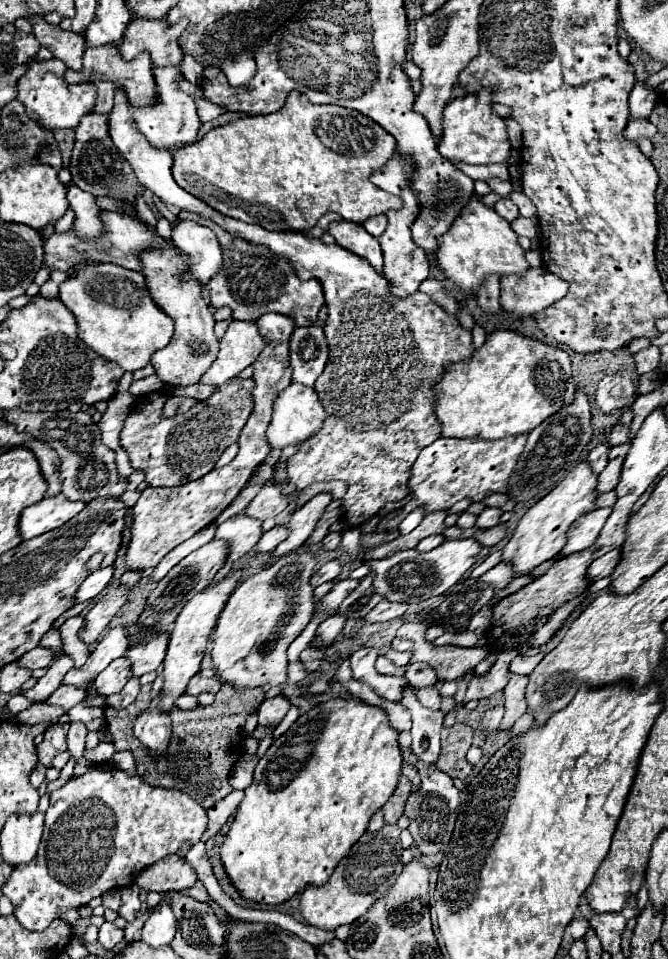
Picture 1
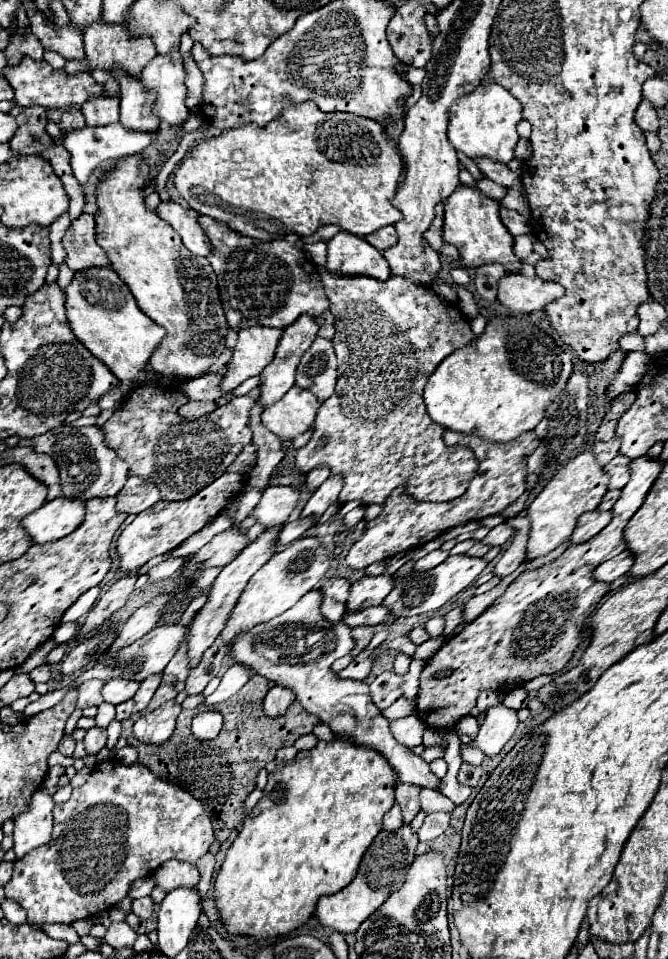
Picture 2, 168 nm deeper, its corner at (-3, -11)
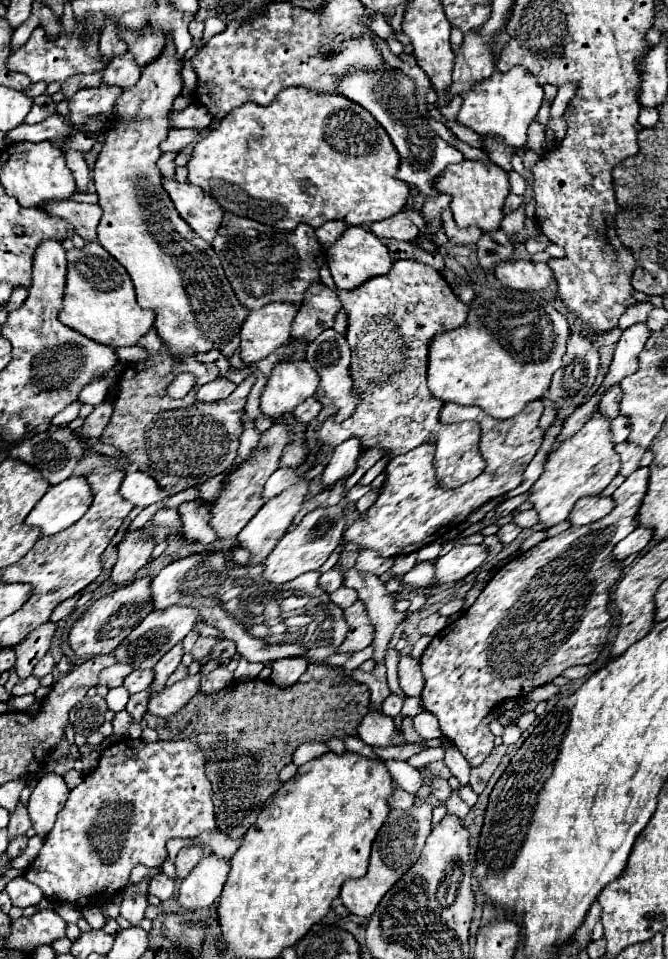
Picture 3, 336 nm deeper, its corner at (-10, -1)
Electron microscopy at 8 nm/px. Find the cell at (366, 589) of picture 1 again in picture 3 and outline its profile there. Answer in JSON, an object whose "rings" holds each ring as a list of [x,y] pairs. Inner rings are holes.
{"rings":[[[362,550],[358,554],[358,560],[356,560],[356,568],[362,570],[362,572],[372,572],[376,576],[384,574],[386,570],[390,570],[394,566],[394,558],[382,558],[378,556],[378,552],[374,550]]]}

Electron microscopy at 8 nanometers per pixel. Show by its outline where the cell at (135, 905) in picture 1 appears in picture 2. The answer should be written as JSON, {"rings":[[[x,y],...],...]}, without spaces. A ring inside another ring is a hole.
{"rings":[[[147,896],[147,898],[139,898],[139,900],[133,900],[133,908],[131,908],[131,912],[135,914],[135,916],[139,916],[139,918],[149,918],[151,914],[153,914],[153,908],[155,908],[155,904],[151,902],[151,898]]]}

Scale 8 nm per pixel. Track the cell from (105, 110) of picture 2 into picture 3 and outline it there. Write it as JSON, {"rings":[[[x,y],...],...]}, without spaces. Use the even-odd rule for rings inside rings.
{"rings":[[[130,52],[112,58],[108,64],[108,70],[104,72],[104,82],[112,84],[112,86],[118,84],[124,90],[128,90],[132,84],[136,84],[136,80],[140,80],[140,66],[138,66],[134,54],[130,54]]]}

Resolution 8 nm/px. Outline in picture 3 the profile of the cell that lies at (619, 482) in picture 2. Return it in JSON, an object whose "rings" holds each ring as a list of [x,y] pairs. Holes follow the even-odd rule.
{"rings":[[[622,442],[622,444],[616,444],[614,448],[622,460],[622,468],[620,468],[620,474],[622,476],[630,476],[638,464],[640,464],[640,458],[642,454],[646,452],[646,448],[638,446],[638,444],[630,444],[630,442]]]}

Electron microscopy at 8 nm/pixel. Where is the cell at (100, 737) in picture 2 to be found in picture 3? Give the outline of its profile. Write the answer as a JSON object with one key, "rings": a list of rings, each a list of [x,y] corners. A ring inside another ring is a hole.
{"rings":[[[126,710],[118,712],[118,714],[116,714],[116,718],[112,720],[114,734],[116,734],[116,736],[122,736],[122,734],[126,734],[126,730],[130,728],[130,724],[132,724],[132,716],[130,716]]]}

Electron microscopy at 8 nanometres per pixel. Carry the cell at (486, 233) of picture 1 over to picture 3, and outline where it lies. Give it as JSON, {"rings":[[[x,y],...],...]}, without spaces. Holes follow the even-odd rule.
{"rings":[[[464,160],[446,166],[446,170],[434,178],[434,188],[446,190],[446,194],[452,196],[450,210],[458,226],[480,226],[482,232],[494,232],[500,228],[500,222],[504,218],[502,204],[510,194],[510,184],[508,184],[508,174],[494,162]]]}

